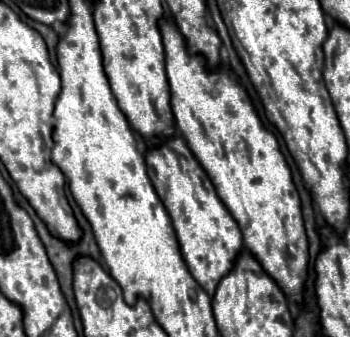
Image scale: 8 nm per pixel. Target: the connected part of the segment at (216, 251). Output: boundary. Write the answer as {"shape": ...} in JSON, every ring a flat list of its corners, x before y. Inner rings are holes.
{"shape":[[171,137,155,149,147,149,147,171,159,199,163,201,173,221,181,253,191,275,205,289,205,293,213,297,215,285,219,285,219,277,231,269,235,253,243,249,243,237,237,221,217,197,211,179,181,137]]}

